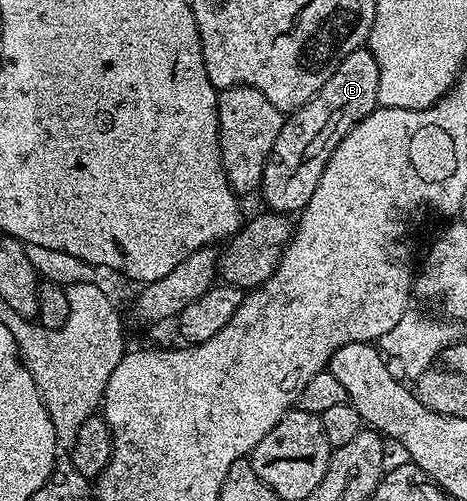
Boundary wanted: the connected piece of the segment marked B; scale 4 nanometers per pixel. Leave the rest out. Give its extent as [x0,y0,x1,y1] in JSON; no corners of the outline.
[260,48,380,216]

